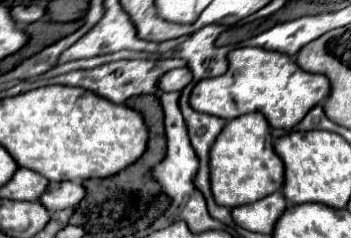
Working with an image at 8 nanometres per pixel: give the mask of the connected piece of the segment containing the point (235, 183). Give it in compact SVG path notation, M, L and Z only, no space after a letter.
M249 113L227 121L223 133L211 147L211 189L219 205L233 209L237 205L259 201L281 189L283 175L285 167L273 149L271 127L263 113Z

